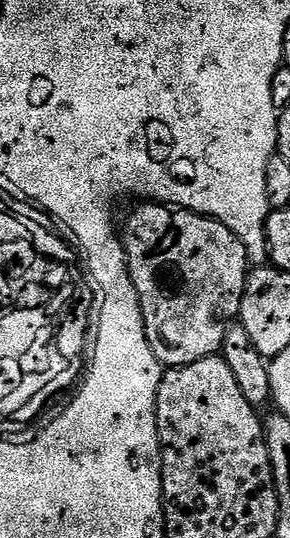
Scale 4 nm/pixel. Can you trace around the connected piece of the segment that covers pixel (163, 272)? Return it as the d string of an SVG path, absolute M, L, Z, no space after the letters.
M143 202L138 205L140 208L127 220L127 225L122 225L121 239L123 242L123 252L127 256L127 265L133 278L133 286L139 295L141 310L143 311L143 321L147 327L147 337L151 343L151 348L155 351L155 356L160 365L167 368L184 368L193 362L197 362L206 356L213 356L223 351L223 343L227 337L227 329L232 322L238 321L239 311L245 294L245 282L249 271L249 261L245 246L239 241L238 236L232 234L220 220L213 220L210 216L199 216L195 212L190 212L188 208L177 208L158 202Z

